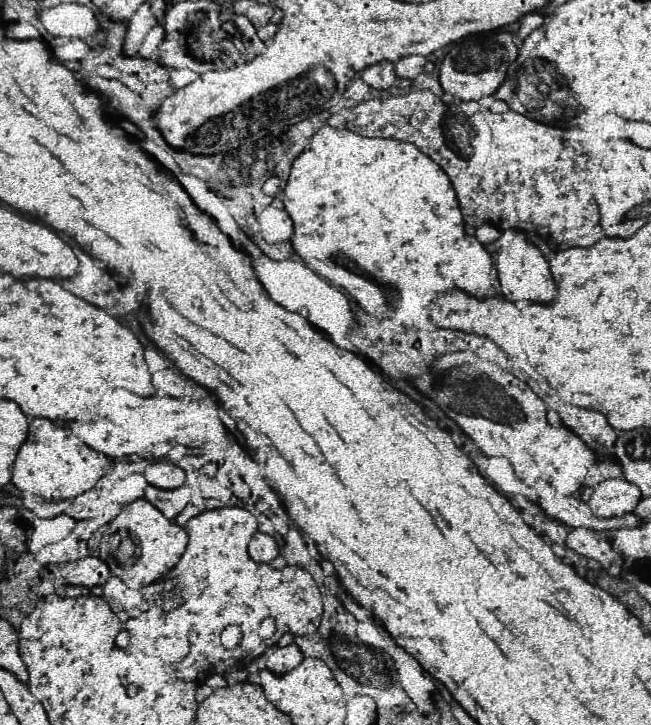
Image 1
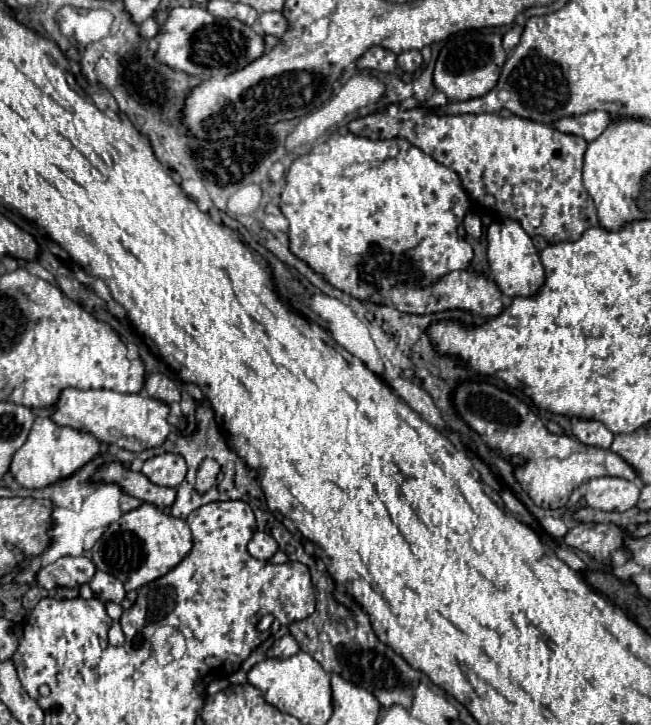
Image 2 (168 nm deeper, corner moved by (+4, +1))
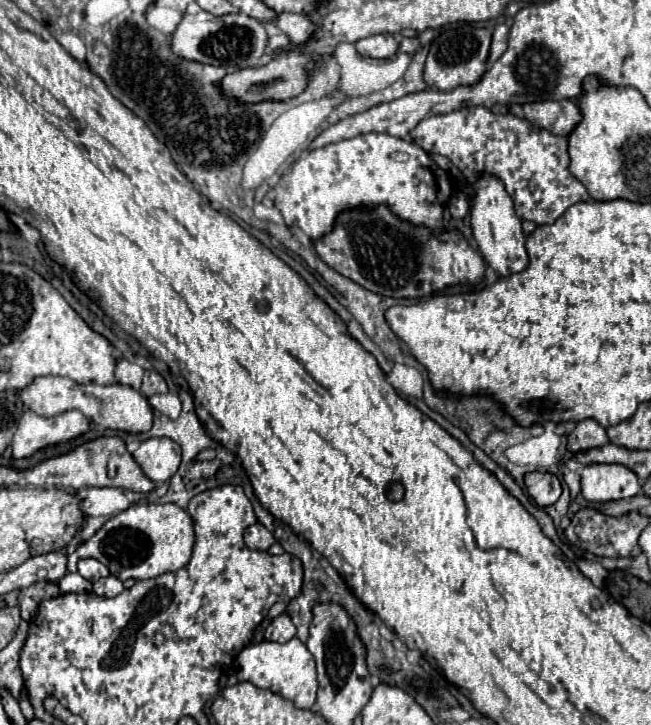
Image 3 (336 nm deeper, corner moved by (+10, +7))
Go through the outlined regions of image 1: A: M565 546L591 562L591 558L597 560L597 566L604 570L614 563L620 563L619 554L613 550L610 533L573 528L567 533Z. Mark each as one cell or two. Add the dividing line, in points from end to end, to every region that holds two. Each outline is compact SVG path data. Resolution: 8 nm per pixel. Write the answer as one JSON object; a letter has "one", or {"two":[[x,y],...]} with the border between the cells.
{"A":"one"}

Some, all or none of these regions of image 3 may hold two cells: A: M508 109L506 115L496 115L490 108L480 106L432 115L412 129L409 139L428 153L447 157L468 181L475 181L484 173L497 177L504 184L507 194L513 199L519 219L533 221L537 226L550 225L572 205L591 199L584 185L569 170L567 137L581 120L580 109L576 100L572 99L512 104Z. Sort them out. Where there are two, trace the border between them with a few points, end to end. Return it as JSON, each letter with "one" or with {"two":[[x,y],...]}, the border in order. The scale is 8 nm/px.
{"A":{"two":[[509,112],[527,119],[536,126],[541,126],[554,134],[562,135],[566,138]]}}

